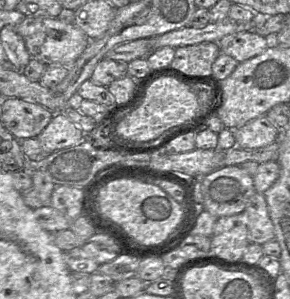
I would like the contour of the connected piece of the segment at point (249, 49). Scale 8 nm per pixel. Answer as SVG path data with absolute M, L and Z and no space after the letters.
M248 31L227 35L218 42L221 53L233 57L238 63L261 54L271 43L271 39Z

